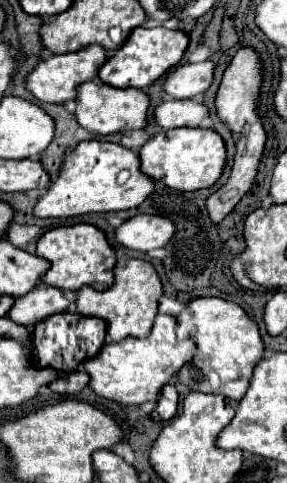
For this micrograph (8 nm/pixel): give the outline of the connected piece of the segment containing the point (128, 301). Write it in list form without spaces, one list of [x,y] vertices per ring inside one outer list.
[[[130,258],[126,262],[116,264],[114,276],[116,276],[114,284],[104,292],[96,292],[90,286],[82,286],[76,300],[78,312],[84,316],[96,316],[106,320],[110,342],[120,342],[128,336],[134,336],[134,338],[150,336],[156,312],[158,312],[158,300],[164,294],[164,286],[160,282],[156,268],[148,260]]]

